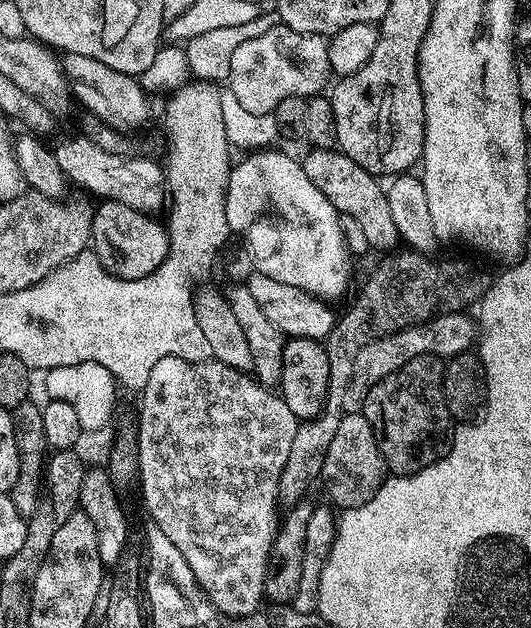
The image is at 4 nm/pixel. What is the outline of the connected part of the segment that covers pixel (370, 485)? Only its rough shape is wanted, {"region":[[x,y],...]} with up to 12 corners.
{"region":[[346,412],[320,480],[338,510],[364,506],[388,469],[372,426]]}

